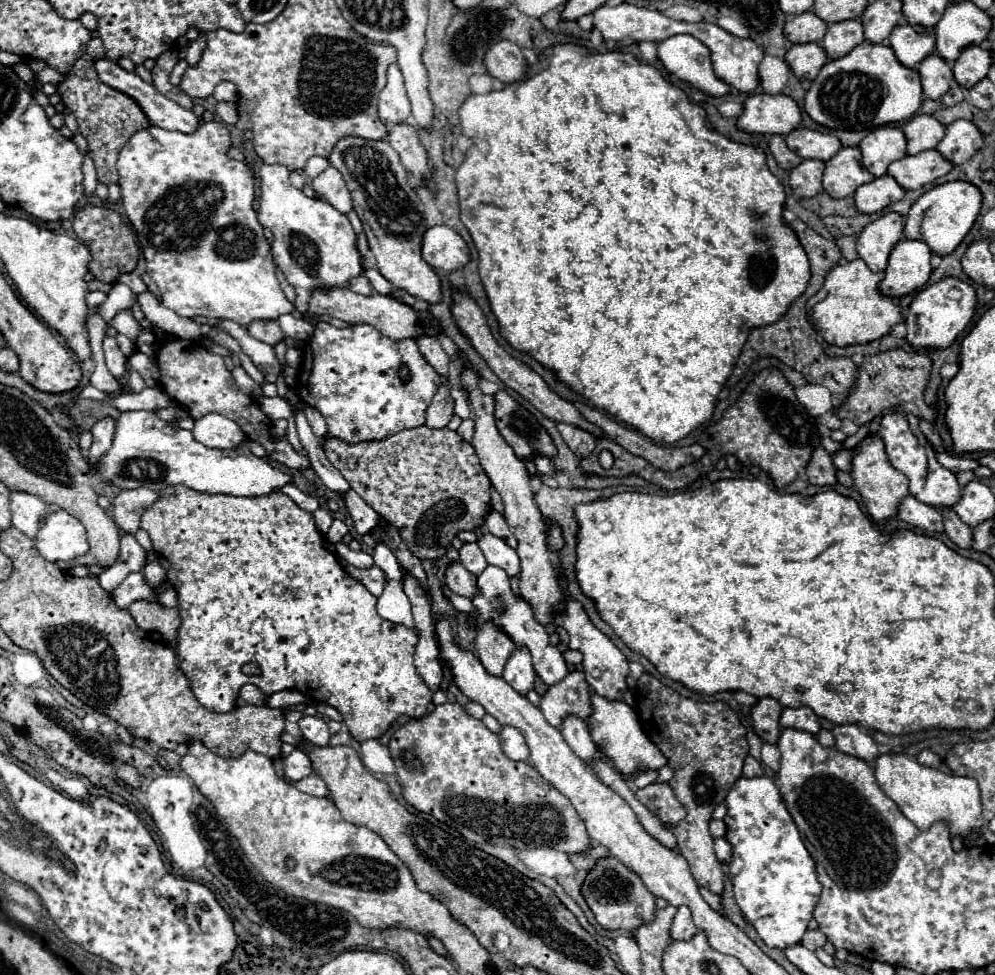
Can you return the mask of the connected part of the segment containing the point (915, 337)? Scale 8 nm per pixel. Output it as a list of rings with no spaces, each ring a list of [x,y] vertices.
[[[953,276],[941,278],[939,282],[919,290],[907,310],[907,320],[905,320],[909,344],[917,350],[951,346],[951,342],[971,322],[971,318],[975,314],[975,302],[977,302],[975,288],[959,278],[953,278]]]

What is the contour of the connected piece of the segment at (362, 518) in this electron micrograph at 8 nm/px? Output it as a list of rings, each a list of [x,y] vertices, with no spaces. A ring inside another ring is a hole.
[[[353,490],[347,492],[347,496],[345,496],[343,500],[345,500],[345,504],[347,504],[349,512],[351,512],[351,518],[353,518],[353,522],[355,522],[355,528],[359,530],[361,536],[373,532],[377,526],[383,524],[383,518],[381,518],[371,506],[367,506],[367,504],[359,498],[357,492],[353,492]]]

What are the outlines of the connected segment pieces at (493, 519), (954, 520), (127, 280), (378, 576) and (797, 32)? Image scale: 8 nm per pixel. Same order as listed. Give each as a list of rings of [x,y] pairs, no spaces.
[[[491,510],[491,512],[487,514],[485,530],[487,530],[487,532],[491,532],[493,536],[497,536],[497,538],[501,538],[501,540],[505,540],[505,544],[507,544],[507,546],[517,548],[517,538],[515,538],[515,534],[511,532],[511,528],[507,526],[505,518],[503,518],[499,512]]]
[[[943,506],[939,508],[941,510],[941,516],[943,516],[943,526],[945,526],[945,534],[949,536],[949,540],[953,544],[957,544],[959,548],[971,548],[971,540],[973,540],[973,532],[971,532],[971,526],[967,526],[965,522],[959,520],[959,516]]]
[[[123,274],[123,276],[119,276],[119,280],[117,282],[123,282],[123,284],[127,284],[135,294],[143,294],[143,292],[147,292],[147,284],[141,280],[141,276],[137,276],[137,274]]]
[[[343,564],[345,570],[357,580],[361,582],[373,596],[379,596],[385,588],[385,576],[379,568],[367,568],[367,570],[361,570],[361,568],[355,568],[355,566],[349,566],[349,564]]]
[[[803,12],[787,20],[785,36],[793,44],[821,42],[827,32],[827,22],[823,22],[815,12]]]

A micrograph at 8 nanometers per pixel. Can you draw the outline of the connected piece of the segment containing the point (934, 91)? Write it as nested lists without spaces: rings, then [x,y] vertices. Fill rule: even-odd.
[[[929,54],[919,64],[919,74],[921,74],[921,84],[923,84],[923,94],[927,98],[935,100],[951,88],[951,82],[953,82],[951,64],[943,60],[939,54]]]

